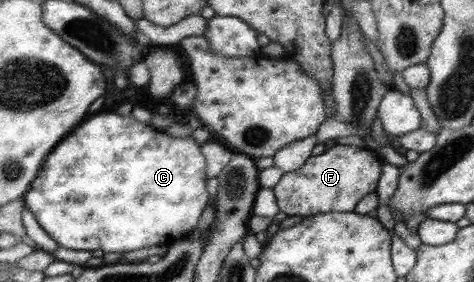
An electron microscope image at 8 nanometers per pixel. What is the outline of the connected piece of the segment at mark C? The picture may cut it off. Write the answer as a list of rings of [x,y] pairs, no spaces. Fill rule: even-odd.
[[[99,112],[94,113],[88,119],[72,133],[69,135],[60,145],[58,145],[58,149],[56,149],[56,153],[52,153],[52,157],[46,161],[44,164],[43,172],[40,173],[36,182],[33,183],[32,189],[27,193],[25,200],[27,203],[27,208],[30,211],[33,211],[39,222],[44,226],[44,229],[60,243],[62,247],[67,247],[68,249],[75,249],[76,251],[98,251],[98,249],[103,250],[105,253],[126,253],[128,251],[136,251],[136,249],[144,249],[144,247],[152,247],[152,245],[167,245],[169,246],[171,243],[178,242],[180,240],[184,240],[190,236],[192,231],[198,227],[198,221],[200,221],[200,215],[202,215],[202,211],[204,211],[204,207],[206,207],[206,203],[208,203],[208,189],[206,189],[206,158],[202,155],[201,144],[197,143],[192,136],[186,137],[172,137],[169,134],[160,133],[160,131],[154,131],[152,127],[148,127],[148,124],[137,120],[132,114],[128,116],[120,115],[117,112]]]

